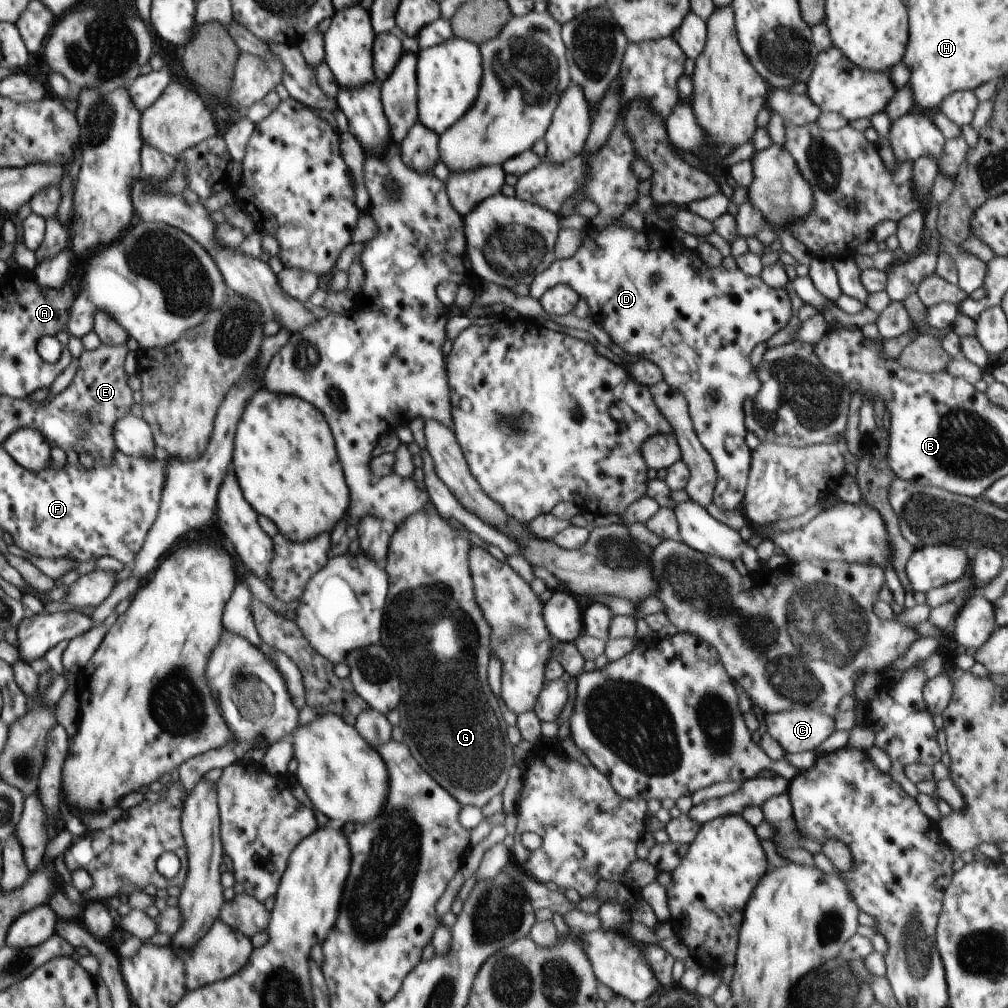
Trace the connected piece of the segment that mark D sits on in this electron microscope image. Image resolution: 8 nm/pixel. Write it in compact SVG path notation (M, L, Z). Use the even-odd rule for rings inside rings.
M617 220L606 227L603 232L598 232L591 224L586 228L585 241L572 258L556 259L545 271L542 271L529 284L529 294L534 300L539 301L542 295L556 285L570 285L575 291L578 291L580 298L587 300L591 317L611 336L614 343L616 343L627 354L643 355L644 359L654 361L663 372L663 380L666 381L672 388L681 392L688 401L689 413L695 433L698 435L702 446L710 453L715 464L717 479L715 484L715 491L713 494L712 504L724 510L741 509L743 498L745 495L745 488L748 484L749 470L751 465L751 448L746 444L745 436L748 432L745 425L745 412L743 409L743 402L746 398L756 398L764 388L761 383L756 370L751 363L752 349L759 344L767 343L778 331L781 331L789 324L792 315L792 303L788 296L786 288L775 289L768 286L762 279L761 275L755 277L746 275L741 269L726 270L723 266L709 267L694 250L685 248L675 234L670 234L668 231L657 229L653 226L647 226L640 232L632 229L627 229L620 225ZM710 392L716 392L716 397L712 398Z

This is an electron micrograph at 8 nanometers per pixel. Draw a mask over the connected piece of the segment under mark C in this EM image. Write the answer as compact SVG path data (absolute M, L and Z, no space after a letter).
M798 708L764 716L770 736L786 753L815 751L835 732L834 716L809 708Z

